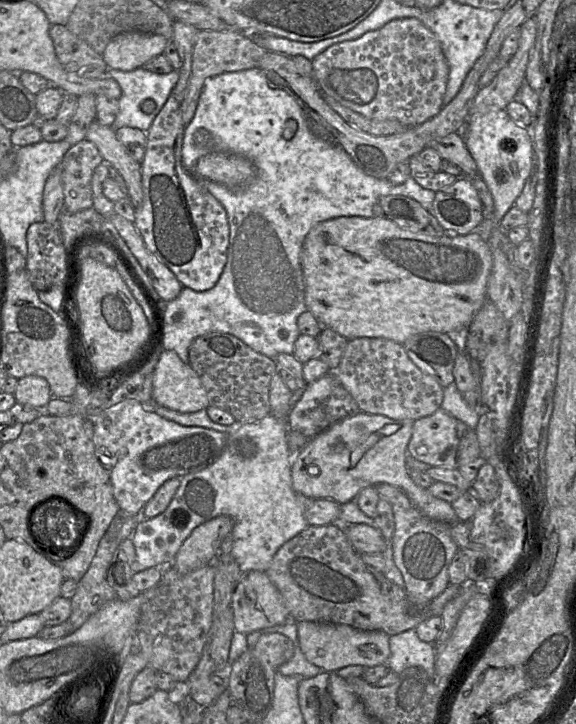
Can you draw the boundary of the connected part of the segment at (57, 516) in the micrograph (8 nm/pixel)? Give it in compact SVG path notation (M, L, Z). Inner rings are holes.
M51 501L37 505L29 516L29 530L40 549L46 549L47 546L51 548L60 549L57 551L58 556L69 555L76 547L79 541L79 534L83 529L81 517L76 517L77 508L71 510L64 504Z

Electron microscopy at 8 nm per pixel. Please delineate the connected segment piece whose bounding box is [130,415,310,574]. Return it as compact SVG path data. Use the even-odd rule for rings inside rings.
M271 415L263 419L241 423L240 427L227 434L225 446L219 457L207 468L185 475L180 480L175 495L164 512L151 519L140 517L131 541L135 548L135 560L131 565L134 574L151 567L171 565L183 542L201 524L221 515L234 521L230 536L233 539L231 555L237 561L242 574L249 571L265 572L277 551L290 539L309 527L305 510L309 498L297 494L292 485L291 460L294 454L287 444L287 425Z

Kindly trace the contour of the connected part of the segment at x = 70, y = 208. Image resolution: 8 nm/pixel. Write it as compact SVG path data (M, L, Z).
M83 139L64 155L60 174L64 193L64 211L71 213L93 207L91 179L95 168L103 163L94 143Z

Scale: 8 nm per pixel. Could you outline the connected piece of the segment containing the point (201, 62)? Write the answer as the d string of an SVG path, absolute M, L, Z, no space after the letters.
M214 30L198 31L195 36L195 44L192 52L191 75L181 105L182 120L185 127L194 116L204 81L207 78L226 72L258 68L266 52L267 51L263 47L245 36L242 32Z

